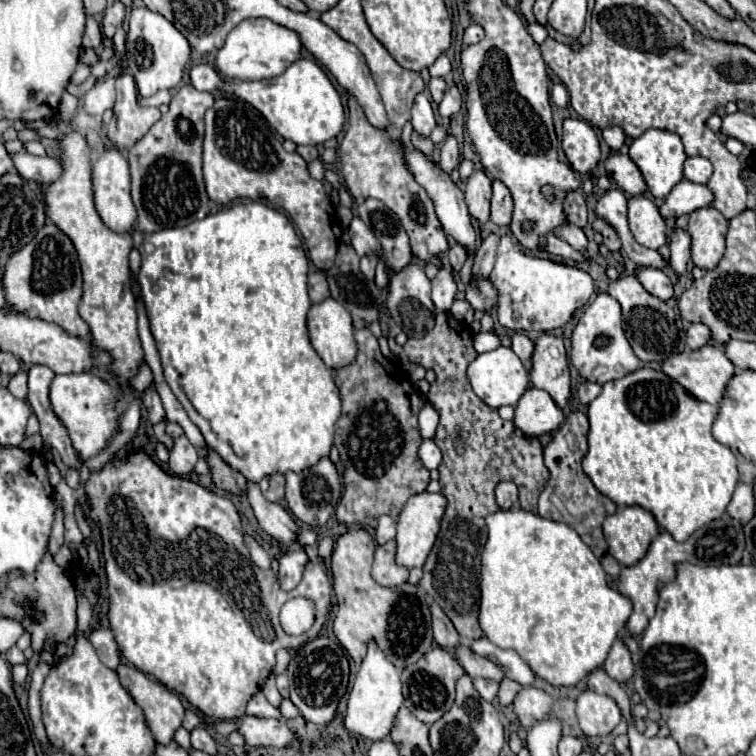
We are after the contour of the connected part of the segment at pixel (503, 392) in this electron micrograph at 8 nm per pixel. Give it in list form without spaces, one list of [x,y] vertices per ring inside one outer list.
[[[497,348],[485,354],[479,354],[467,368],[467,376],[471,380],[473,392],[491,408],[501,408],[501,406],[515,406],[519,398],[525,394],[529,388],[529,374],[523,368],[523,362],[511,348]]]

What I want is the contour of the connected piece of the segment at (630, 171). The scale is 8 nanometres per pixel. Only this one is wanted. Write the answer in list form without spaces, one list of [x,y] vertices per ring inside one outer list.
[[[613,154],[605,160],[605,172],[609,178],[617,182],[617,186],[623,192],[629,192],[631,196],[643,194],[647,190],[647,184],[635,166],[635,162],[627,154]]]

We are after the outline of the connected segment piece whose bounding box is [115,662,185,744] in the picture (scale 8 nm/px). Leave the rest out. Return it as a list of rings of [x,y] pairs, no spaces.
[[[121,662],[115,672],[117,672],[117,676],[119,676],[121,686],[131,694],[131,698],[133,698],[133,700],[137,702],[137,706],[143,710],[145,722],[147,722],[147,726],[149,726],[155,742],[159,742],[159,744],[169,744],[171,738],[173,738],[173,734],[175,734],[175,730],[177,730],[177,728],[181,726],[181,722],[183,722],[185,710],[183,710],[181,700],[179,700],[173,692],[169,692],[161,682],[155,682],[155,680],[147,678],[147,676],[145,676],[141,670],[137,670],[133,664]]]

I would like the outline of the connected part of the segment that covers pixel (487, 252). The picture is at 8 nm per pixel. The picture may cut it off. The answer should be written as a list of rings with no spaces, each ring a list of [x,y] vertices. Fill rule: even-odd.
[[[489,234],[481,246],[477,248],[475,254],[475,264],[473,264],[473,274],[475,276],[483,276],[487,278],[493,270],[495,264],[495,254],[497,254],[497,244],[499,244],[499,236],[497,234]]]

